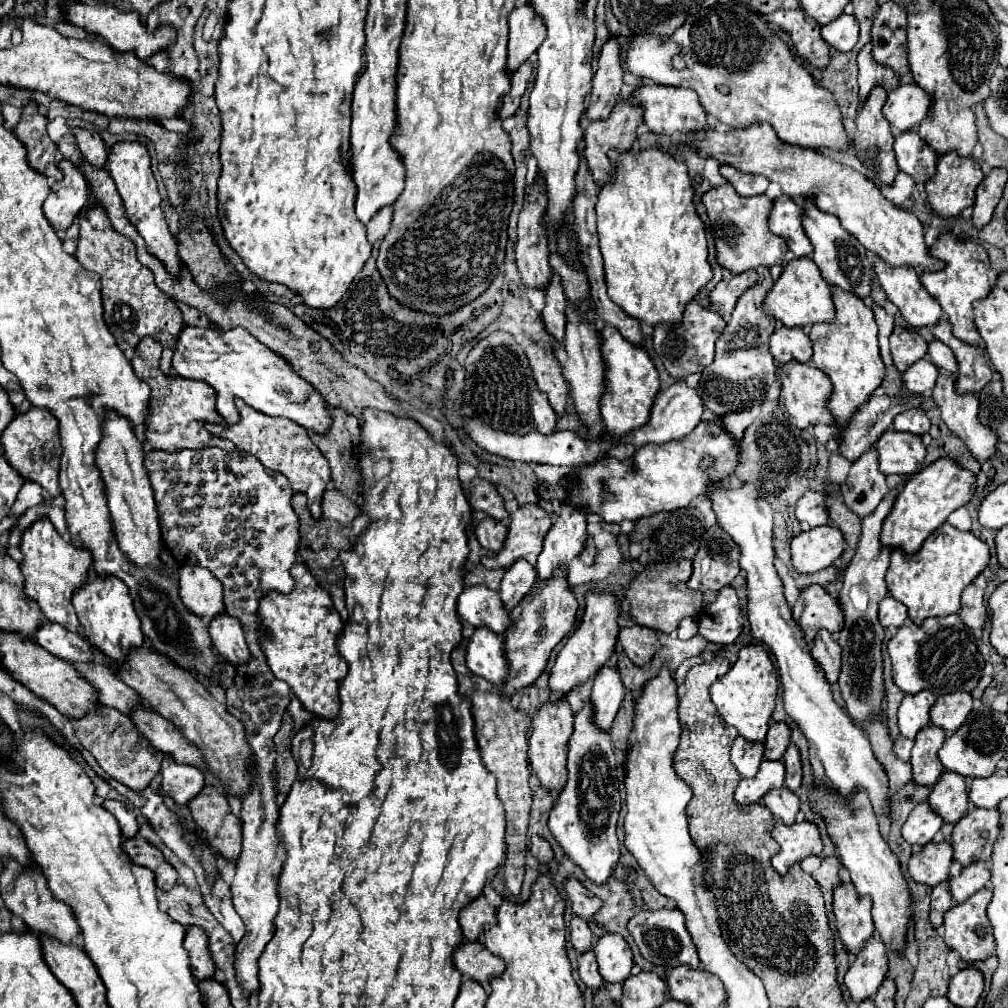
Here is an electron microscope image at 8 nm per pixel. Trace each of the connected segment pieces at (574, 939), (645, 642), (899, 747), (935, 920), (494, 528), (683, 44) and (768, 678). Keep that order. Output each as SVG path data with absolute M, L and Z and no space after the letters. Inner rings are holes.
M574 917L570 925L570 943L578 953L586 953L592 947L592 931L588 927L588 921Z
M622 627L620 629L620 645L622 651L632 659L634 665L644 667L646 663L652 661L652 657L660 651L660 641L654 631L646 627Z
M900 735L900 737L894 741L894 745L896 745L896 755L898 755L900 759L908 761L908 759L910 759L910 749L912 749L914 741L908 739L908 737L902 737L902 735Z
M948 881L936 885L936 887L932 889L930 897L932 897L930 919L932 919L932 925L934 925L934 927L940 927L944 913L952 907L952 895L950 895L950 889L948 889Z
M484 517L482 521L478 521L474 531L476 531L480 545L490 551L500 551L504 545L504 537L508 533L504 521L496 521L492 517Z
M728 3L714 5L712 9L702 9L696 13L696 17L690 17L672 37L632 35L626 65L634 75L642 79L646 77L660 85L696 89L704 109L708 109L708 113L726 127L746 129L754 123L770 123L780 141L790 145L832 151L854 149L852 139L844 131L840 105L836 103L834 95L814 81L810 71L794 59L794 53L776 35L776 31L748 7ZM674 59L680 59L682 67L678 67Z
M762 645L742 647L738 653L738 661L730 667L730 671L724 677L720 677L710 687L710 697L720 717L728 725L736 727L744 739L758 743L762 743L768 733L770 717L776 707L776 695L778 695L778 671L774 669L774 663Z

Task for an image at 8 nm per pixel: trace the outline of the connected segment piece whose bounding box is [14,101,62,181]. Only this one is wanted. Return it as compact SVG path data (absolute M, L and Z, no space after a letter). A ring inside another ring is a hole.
M30 101L24 107L22 119L16 125L16 129L14 129L14 135L26 147L28 165L34 171L42 173L44 177L48 177L52 181L60 181L62 179L62 173L60 173L60 169L56 167L56 161L54 161L58 147L46 135L48 119L42 117L36 107L38 105L34 101Z

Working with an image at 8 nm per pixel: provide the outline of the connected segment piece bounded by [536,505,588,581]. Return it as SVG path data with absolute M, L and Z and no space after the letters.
M560 505L560 513L544 539L544 549L536 563L538 579L546 581L554 575L554 569L568 567L570 561L584 551L586 539L584 513L576 513L576 509L564 509L564 505Z

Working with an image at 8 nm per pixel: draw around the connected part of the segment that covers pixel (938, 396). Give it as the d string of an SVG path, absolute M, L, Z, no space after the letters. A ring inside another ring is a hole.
M946 371L938 373L938 381L932 389L932 399L940 407L942 421L946 423L946 427L966 443L966 447L974 453L978 461L986 461L996 451L996 437L992 437L992 433L988 433L988 429L984 429L984 425L980 425L978 421L978 399L972 393L958 393L954 375Z

